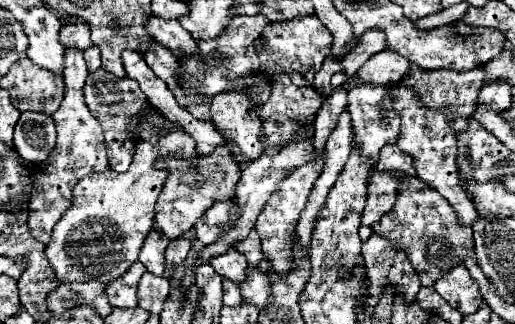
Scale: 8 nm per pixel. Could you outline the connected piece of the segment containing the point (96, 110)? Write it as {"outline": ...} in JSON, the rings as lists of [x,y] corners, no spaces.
{"outline":[[[96,69],[88,75],[84,85],[84,101],[90,109],[90,113],[100,121],[104,129],[104,143],[106,143],[107,157],[111,169],[123,170],[124,163],[132,161],[130,149],[134,149],[134,135],[130,131],[130,123],[136,119],[136,115],[144,115],[146,111],[152,111],[152,105],[148,97],[140,91],[138,83],[134,79],[120,79],[104,69]]]}

